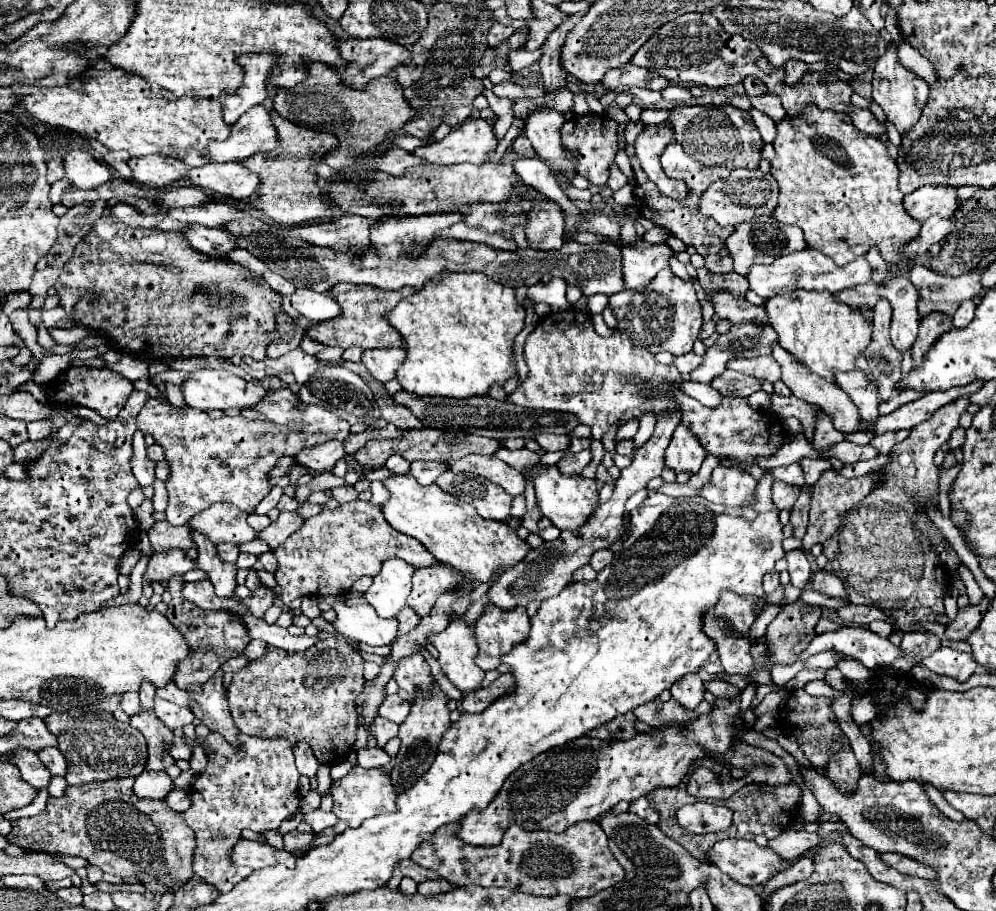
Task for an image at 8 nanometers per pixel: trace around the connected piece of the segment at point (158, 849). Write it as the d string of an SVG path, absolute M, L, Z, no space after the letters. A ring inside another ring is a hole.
M122 778L114 782L90 782L82 786L68 786L66 794L60 798L50 798L48 806L42 814L32 818L20 818L12 822L12 832L6 836L12 844L34 850L34 852L50 852L64 856L80 856L90 864L98 866L102 872L116 874L120 878L138 878L144 888L152 894L164 894L166 890L178 892L184 884L194 876L192 858L194 858L194 832L186 824L180 812L172 810L164 800L142 800L132 792L134 778Z

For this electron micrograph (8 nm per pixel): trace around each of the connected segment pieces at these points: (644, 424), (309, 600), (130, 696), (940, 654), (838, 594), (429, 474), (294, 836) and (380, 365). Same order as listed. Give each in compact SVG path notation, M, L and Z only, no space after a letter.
M648 412L648 414L644 414L644 416L640 418L640 428L638 428L636 436L632 438L636 448L640 448L640 446L642 446L642 444L644 444L644 442L646 442L646 440L652 436L654 426L656 426L656 416L654 416L652 412Z
M305 596L302 598L301 610L311 620L319 617L321 611L318 608L318 598L316 596Z
M128 692L122 696L121 708L129 716L138 713L141 710L139 694L137 692Z
M948 646L938 648L932 656L922 660L920 664L934 670L936 674L952 676L958 682L966 682L974 674L974 670L978 666L968 652L958 652L958 650L948 648Z
M818 570L818 572L814 572L814 576L812 576L812 580L810 580L810 586L812 586L814 590L818 590L820 594L826 594L826 596L830 596L830 598L848 600L842 580L840 580L838 576L830 574L830 572L824 572L824 570Z
M418 460L418 462L414 462L412 464L412 470L410 470L410 474L420 482L420 484L432 484L432 482L436 482L436 478L442 474L442 472L446 472L446 470L450 470L450 466L448 466L448 462L444 462L444 460Z
M297 830L288 832L283 835L284 850L292 853L307 848L309 845L312 846L314 837L314 833L301 833Z
M386 348L386 350L366 350L362 356L362 364L368 368L368 372L380 380L388 382L398 372L398 366L406 360L404 348Z

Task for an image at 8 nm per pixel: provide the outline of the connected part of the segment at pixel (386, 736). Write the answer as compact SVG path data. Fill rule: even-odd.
M378 718L378 722L374 722L374 726L370 728L372 734L378 740L378 746L384 746L390 738L394 738L398 734L398 724L386 720L386 718Z

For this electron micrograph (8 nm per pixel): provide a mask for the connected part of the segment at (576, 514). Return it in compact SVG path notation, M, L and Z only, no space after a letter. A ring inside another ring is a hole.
M534 466L530 470L524 470L524 476L532 478L534 482L536 500L542 514L560 530L574 530L582 526L598 504L598 484L594 480L588 480L578 474L564 476L558 466Z

